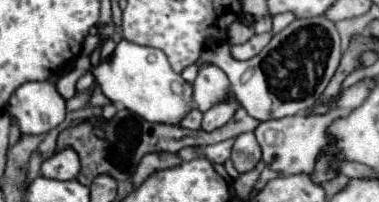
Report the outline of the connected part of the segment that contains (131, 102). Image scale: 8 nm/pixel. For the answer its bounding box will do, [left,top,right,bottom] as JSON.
[93,41,193,125]

